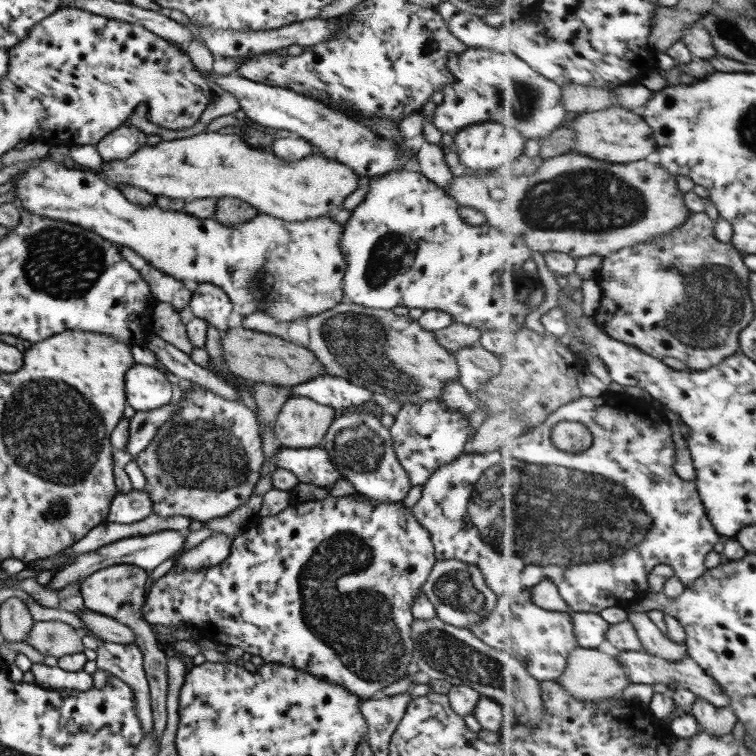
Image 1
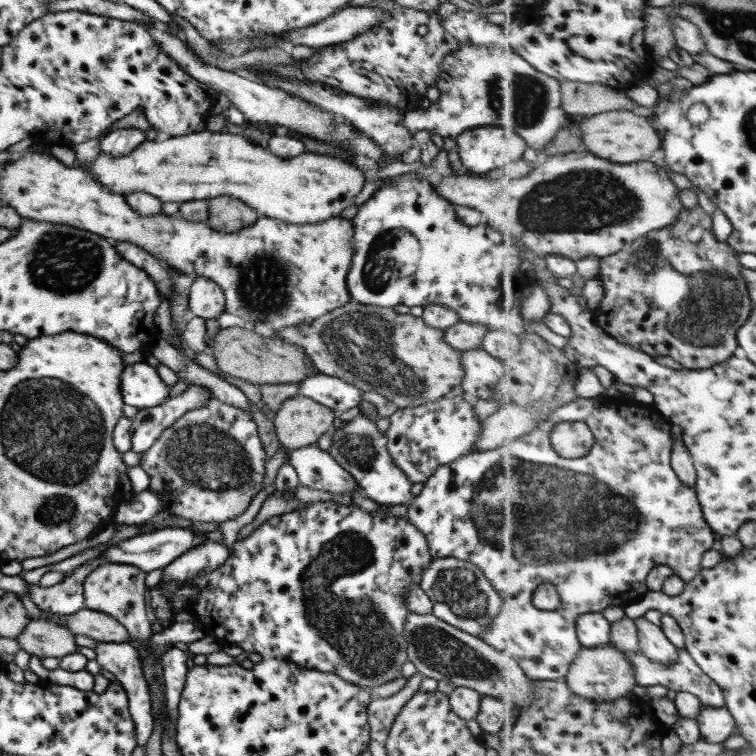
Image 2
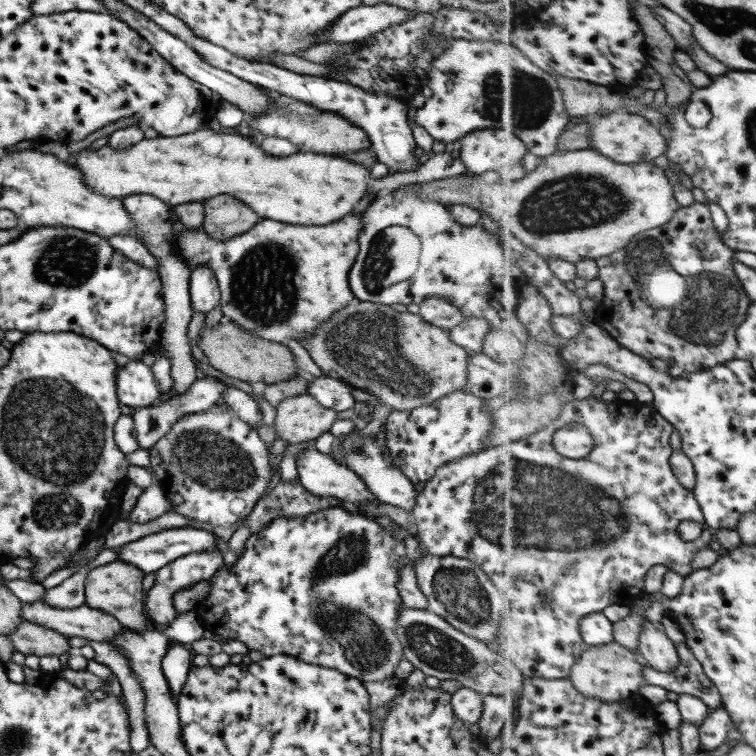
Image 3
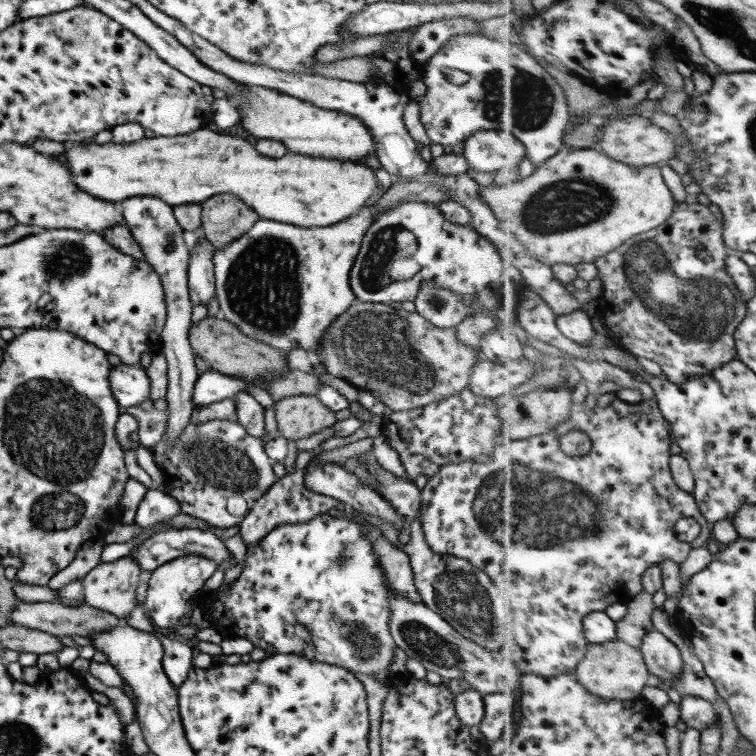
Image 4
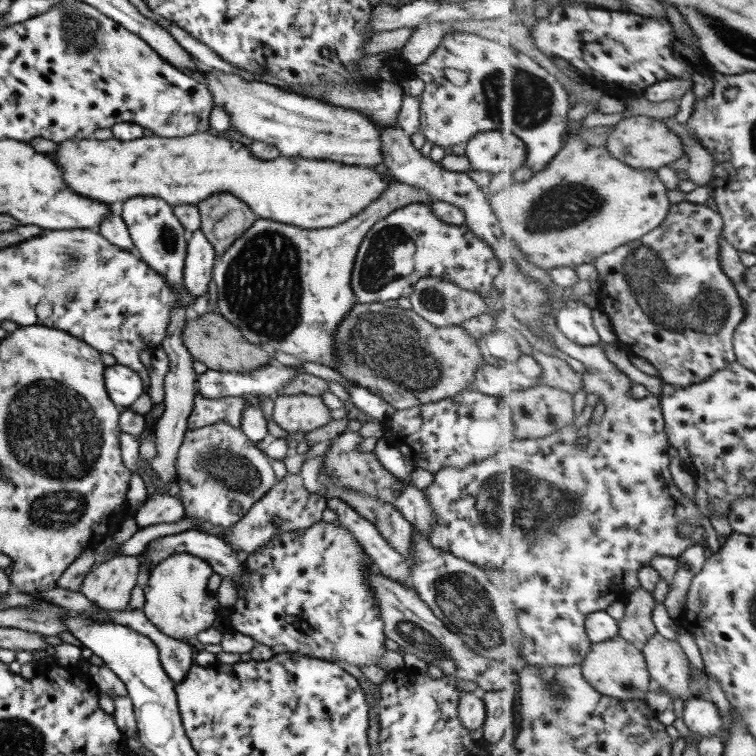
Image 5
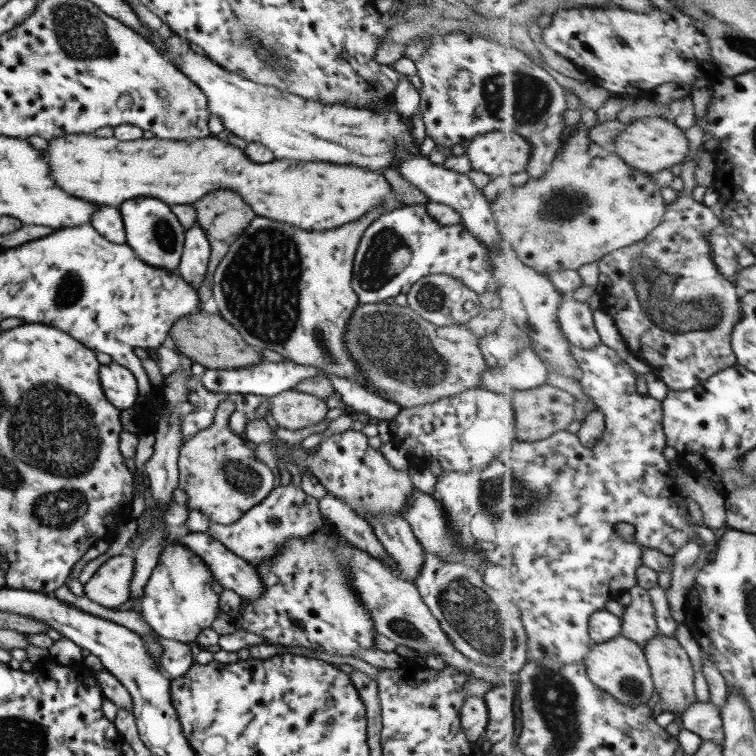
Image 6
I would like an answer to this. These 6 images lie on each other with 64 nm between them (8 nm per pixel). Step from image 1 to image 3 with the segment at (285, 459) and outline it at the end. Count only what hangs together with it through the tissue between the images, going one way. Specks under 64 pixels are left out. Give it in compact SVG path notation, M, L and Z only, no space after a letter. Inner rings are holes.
M314 447L304 449L298 454L296 467L298 469L300 484L311 494L322 497L336 497L339 500L349 500L356 504L356 506L361 506L362 502L372 502L376 506L382 503L380 500L376 500L376 496L368 490L368 486L364 484L364 480L360 476L351 472L338 461L335 461L330 455L318 452Z

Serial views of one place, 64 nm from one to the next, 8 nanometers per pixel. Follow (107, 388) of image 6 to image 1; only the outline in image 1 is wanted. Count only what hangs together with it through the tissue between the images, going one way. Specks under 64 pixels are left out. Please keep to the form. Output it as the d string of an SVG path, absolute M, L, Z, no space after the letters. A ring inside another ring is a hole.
M135 363L124 381L127 402L135 411L153 410L173 400L172 383L157 367Z

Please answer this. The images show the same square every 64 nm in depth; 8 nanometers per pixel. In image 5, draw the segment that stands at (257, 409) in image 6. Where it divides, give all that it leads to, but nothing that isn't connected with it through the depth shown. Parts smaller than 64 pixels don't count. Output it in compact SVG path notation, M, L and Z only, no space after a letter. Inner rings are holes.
M197 392L192 414L188 418L188 430L200 429L216 422L226 422L239 428L245 407L259 406L259 400L256 397L254 395L242 395L204 399Z

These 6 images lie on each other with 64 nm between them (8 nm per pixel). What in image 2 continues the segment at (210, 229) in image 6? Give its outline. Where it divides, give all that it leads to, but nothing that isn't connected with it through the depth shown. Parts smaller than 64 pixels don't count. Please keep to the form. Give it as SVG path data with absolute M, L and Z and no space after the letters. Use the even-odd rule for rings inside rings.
M228 196L208 200L208 208L208 225L222 233L246 228L259 217L252 207Z

